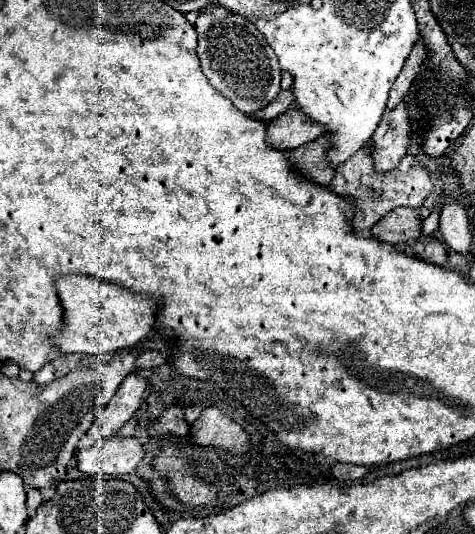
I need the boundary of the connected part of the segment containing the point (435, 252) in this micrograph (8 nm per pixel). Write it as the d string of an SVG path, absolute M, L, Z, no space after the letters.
M426 236L422 238L422 242L416 242L412 244L412 250L418 258L422 260L428 260L432 264L440 264L440 266L446 266L448 262L448 252L444 248L444 242L436 240L434 236L428 236L428 242L426 242Z

